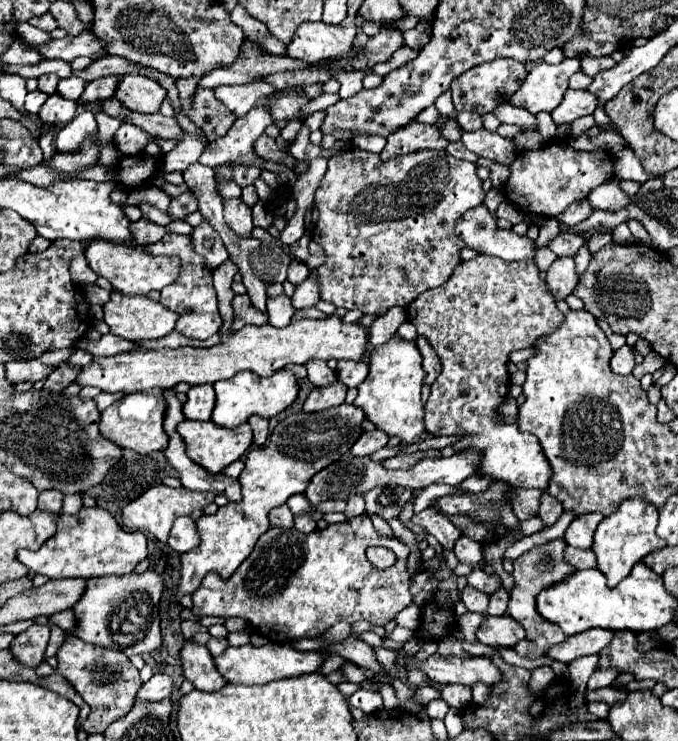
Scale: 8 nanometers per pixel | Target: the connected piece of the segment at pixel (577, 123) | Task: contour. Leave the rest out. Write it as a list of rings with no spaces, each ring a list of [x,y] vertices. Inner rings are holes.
[[[586,115],[580,117],[573,121],[570,125],[571,135],[573,137],[578,137],[584,135],[586,131],[595,125],[595,120],[593,115]]]

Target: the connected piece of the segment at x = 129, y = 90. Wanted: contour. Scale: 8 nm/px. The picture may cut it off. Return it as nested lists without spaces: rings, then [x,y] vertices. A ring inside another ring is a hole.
[[[125,75],[115,91],[115,99],[137,113],[157,113],[165,95],[167,91],[157,81],[143,75]]]

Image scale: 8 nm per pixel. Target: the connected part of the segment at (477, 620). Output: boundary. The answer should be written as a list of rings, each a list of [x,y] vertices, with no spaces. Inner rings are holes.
[[[465,613],[463,617],[459,617],[459,627],[461,627],[463,637],[465,637],[467,643],[471,643],[471,637],[475,637],[475,631],[485,617],[487,615],[477,615],[477,613]]]

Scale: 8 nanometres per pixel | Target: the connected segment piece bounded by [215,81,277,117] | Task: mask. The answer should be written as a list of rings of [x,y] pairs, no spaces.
[[[255,81],[255,83],[247,83],[247,85],[227,85],[227,87],[217,87],[215,89],[215,97],[221,99],[225,103],[227,109],[231,109],[237,117],[243,117],[251,111],[251,107],[255,107],[255,103],[271,93],[275,93],[277,89],[267,83],[267,81]]]

